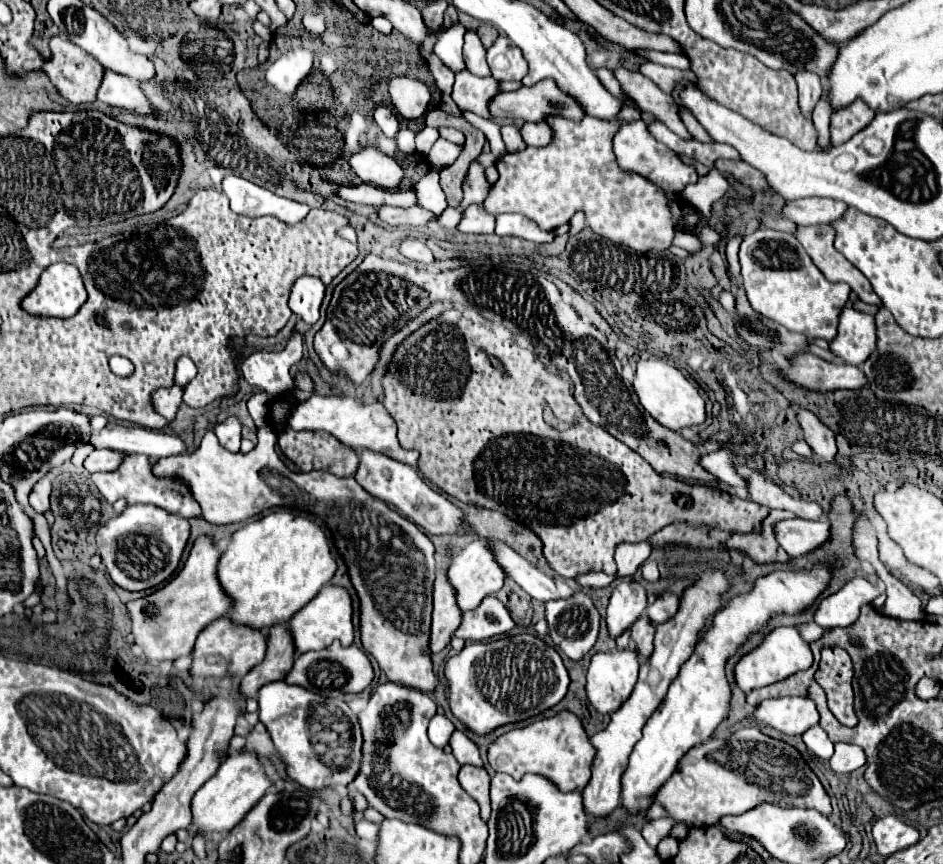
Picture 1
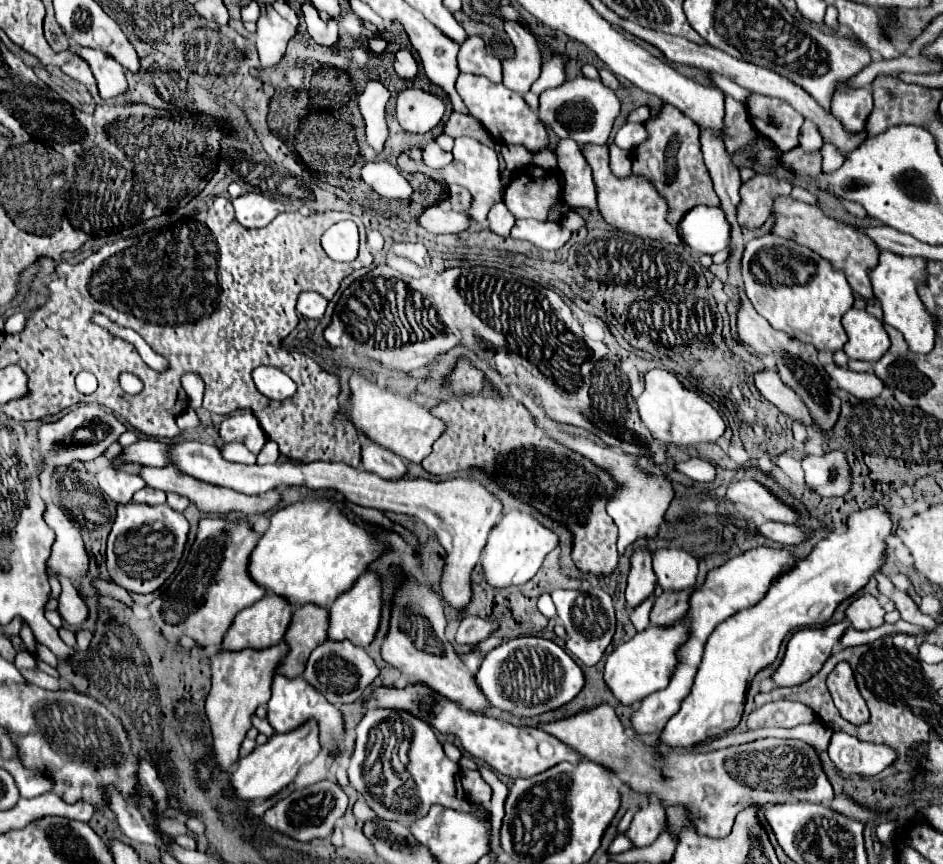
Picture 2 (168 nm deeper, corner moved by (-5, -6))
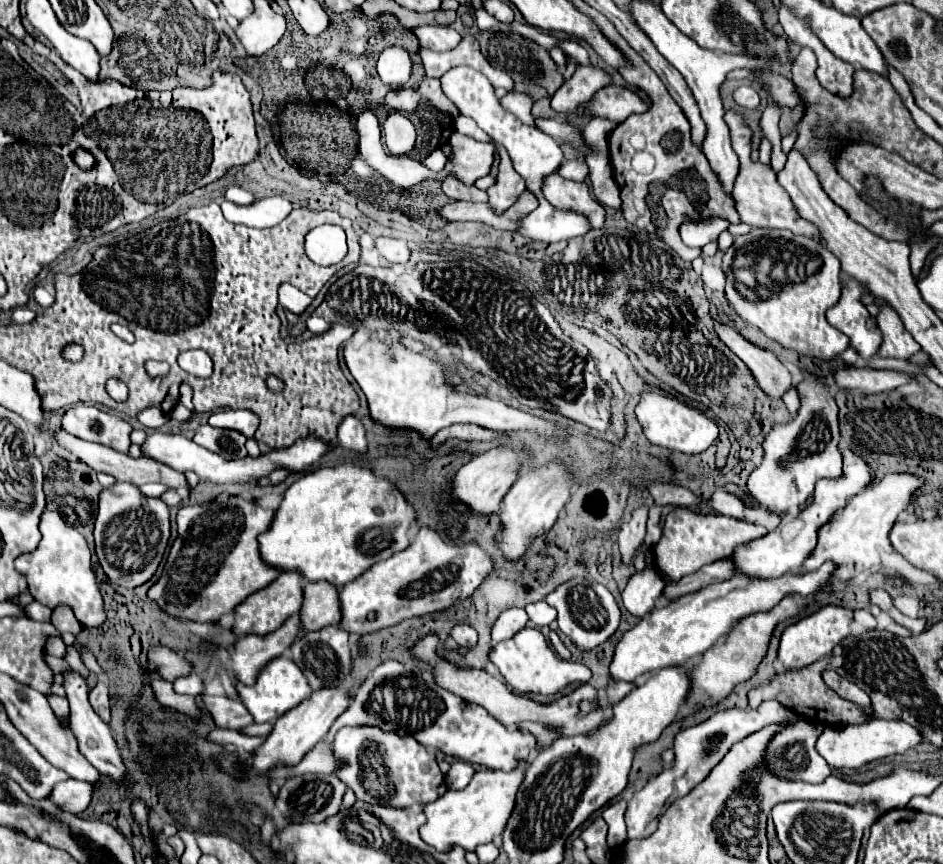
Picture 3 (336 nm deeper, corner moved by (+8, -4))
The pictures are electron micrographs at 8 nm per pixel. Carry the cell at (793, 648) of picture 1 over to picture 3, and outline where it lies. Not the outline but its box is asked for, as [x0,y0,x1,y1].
[780,606,854,670]

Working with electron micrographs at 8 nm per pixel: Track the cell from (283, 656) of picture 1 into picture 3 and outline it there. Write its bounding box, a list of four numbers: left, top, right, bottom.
[300,582,340,630]

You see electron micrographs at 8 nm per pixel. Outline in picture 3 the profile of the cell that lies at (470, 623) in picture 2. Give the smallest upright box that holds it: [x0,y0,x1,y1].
[450,624,478,648]

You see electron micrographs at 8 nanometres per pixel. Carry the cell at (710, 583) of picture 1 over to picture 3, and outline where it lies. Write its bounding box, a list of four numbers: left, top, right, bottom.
[732,446,874,578]

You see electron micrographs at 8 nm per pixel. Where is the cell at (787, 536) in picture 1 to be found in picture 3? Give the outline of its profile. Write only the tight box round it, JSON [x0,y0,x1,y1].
[652,508,768,582]

